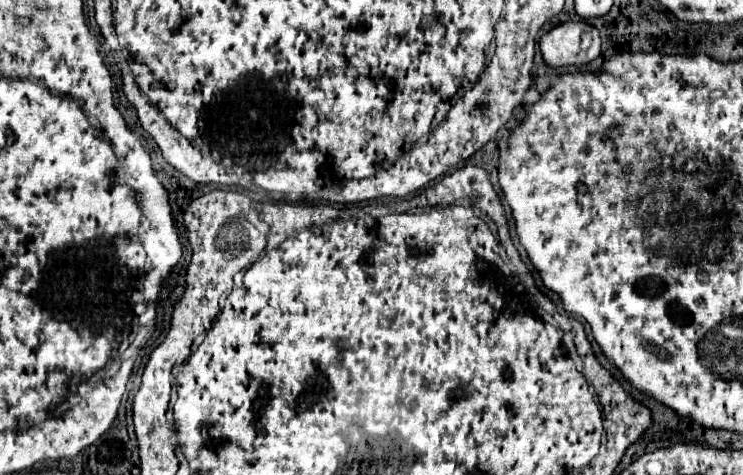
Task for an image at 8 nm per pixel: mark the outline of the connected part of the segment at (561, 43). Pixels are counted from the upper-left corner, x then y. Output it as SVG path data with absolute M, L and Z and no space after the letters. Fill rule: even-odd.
M563 23L545 33L539 41L543 61L547 67L559 69L559 67L577 67L577 65L587 65L595 61L601 55L601 39L591 37L591 47L587 51L581 49L581 35L583 33L593 33L593 29L585 23Z

